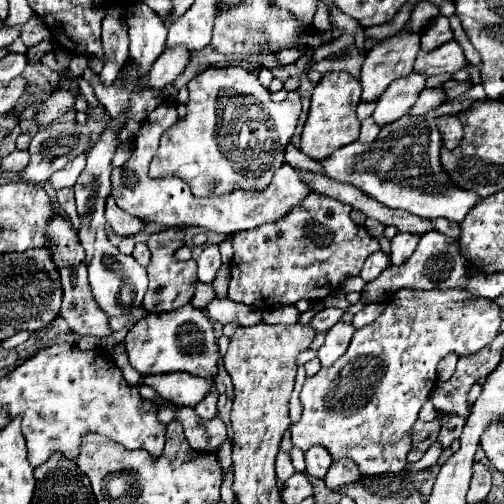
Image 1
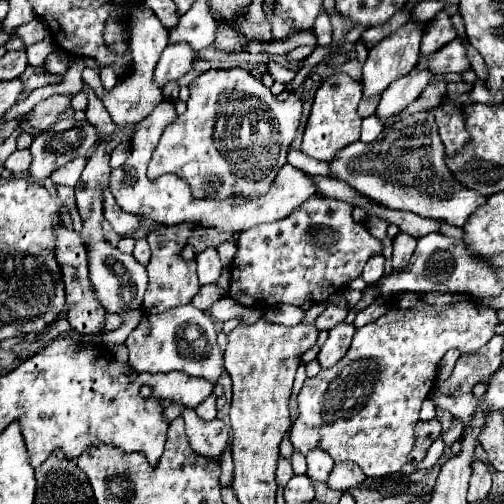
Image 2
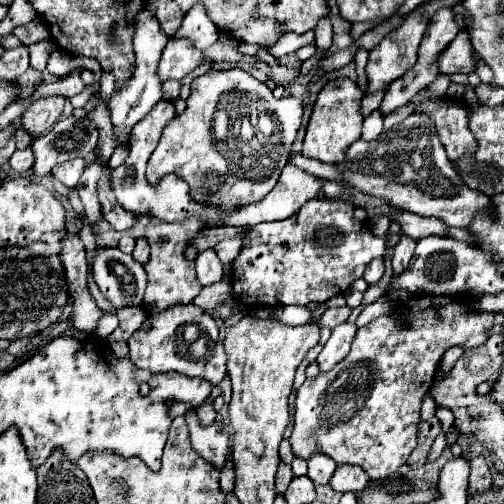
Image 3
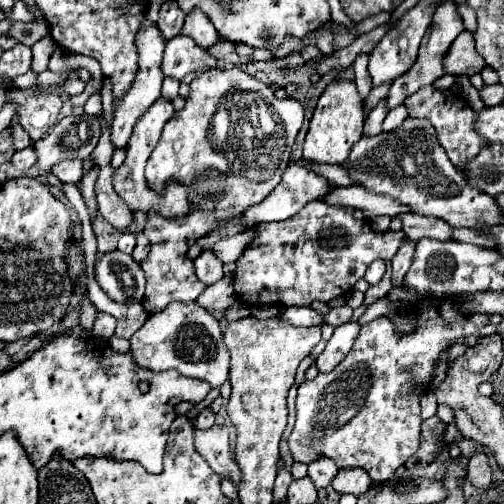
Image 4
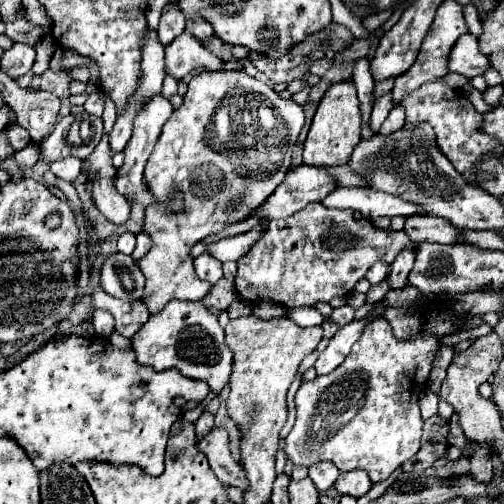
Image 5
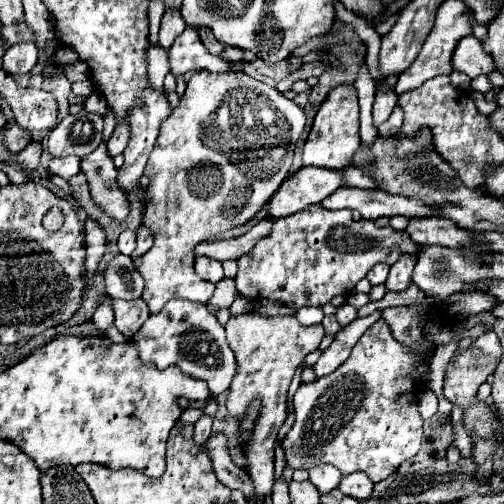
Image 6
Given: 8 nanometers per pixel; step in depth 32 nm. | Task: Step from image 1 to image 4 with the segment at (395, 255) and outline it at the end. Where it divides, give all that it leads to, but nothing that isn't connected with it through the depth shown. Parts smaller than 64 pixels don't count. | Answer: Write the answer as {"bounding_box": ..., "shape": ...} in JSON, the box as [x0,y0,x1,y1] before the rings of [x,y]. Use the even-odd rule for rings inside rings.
{"bounding_box":[392,240,414,286],"shape":[[[406,240],[402,246],[400,246],[400,252],[394,256],[392,260],[392,286],[402,286],[400,280],[404,280],[410,264],[412,264],[412,258],[414,258],[414,242],[412,240]]]}

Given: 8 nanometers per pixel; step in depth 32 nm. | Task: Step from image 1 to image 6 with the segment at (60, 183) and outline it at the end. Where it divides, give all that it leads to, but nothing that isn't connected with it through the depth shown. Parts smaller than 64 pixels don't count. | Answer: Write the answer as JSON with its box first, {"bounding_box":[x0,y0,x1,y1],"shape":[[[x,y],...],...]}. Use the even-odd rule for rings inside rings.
{"bounding_box":[48,156,80,180],"shape":[[[64,156],[64,158],[54,158],[48,162],[48,170],[64,180],[76,176],[80,172],[80,158],[78,156]]]}

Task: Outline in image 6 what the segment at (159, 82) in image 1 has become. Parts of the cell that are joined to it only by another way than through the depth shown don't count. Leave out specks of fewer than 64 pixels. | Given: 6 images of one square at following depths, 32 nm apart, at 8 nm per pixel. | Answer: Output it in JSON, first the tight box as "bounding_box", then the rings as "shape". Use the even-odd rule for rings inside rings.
{"bounding_box":[168,26,230,76],"shape":[[[186,26],[186,30],[176,38],[174,46],[168,50],[170,58],[170,70],[174,76],[186,74],[188,70],[208,70],[208,72],[228,72],[230,64],[228,60],[210,54],[196,28]]]}

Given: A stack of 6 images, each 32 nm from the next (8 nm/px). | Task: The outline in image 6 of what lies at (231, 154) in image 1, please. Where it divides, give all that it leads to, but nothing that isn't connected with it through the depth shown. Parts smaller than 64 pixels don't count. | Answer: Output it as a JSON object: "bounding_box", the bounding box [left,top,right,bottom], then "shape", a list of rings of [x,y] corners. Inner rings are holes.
{"bounding_box":[134,72,306,314],"shape":[[[194,72],[180,104],[160,126],[160,134],[144,172],[150,178],[150,186],[146,188],[148,200],[144,226],[154,232],[154,246],[144,256],[134,258],[134,268],[146,282],[142,300],[148,304],[152,314],[160,312],[172,298],[186,298],[204,304],[212,298],[214,286],[194,272],[194,248],[214,234],[250,222],[268,204],[292,166],[294,148],[304,124],[306,116],[294,100],[288,100],[276,88],[254,80],[244,72]]]}

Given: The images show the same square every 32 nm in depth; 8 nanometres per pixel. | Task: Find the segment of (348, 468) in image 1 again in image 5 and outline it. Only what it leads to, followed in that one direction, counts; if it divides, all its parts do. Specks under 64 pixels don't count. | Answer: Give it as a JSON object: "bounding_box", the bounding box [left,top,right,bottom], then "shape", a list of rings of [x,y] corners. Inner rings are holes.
{"bounding_box":[334,470,372,498],"shape":[[[352,470],[352,472],[340,474],[340,478],[334,484],[334,488],[340,494],[348,494],[348,496],[354,496],[354,498],[362,498],[362,496],[366,496],[370,492],[372,482],[370,482],[370,478],[368,478],[366,472]]]}

